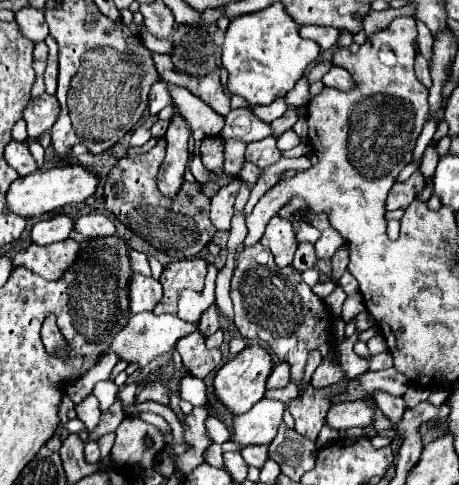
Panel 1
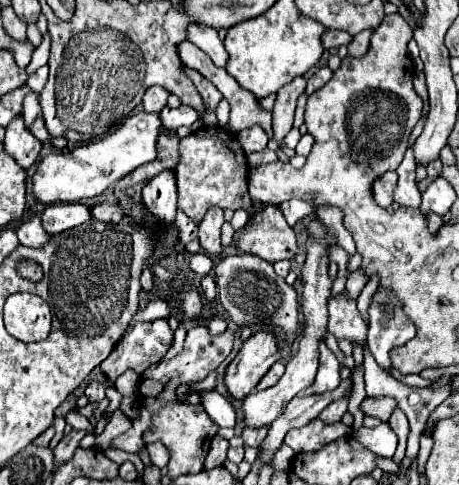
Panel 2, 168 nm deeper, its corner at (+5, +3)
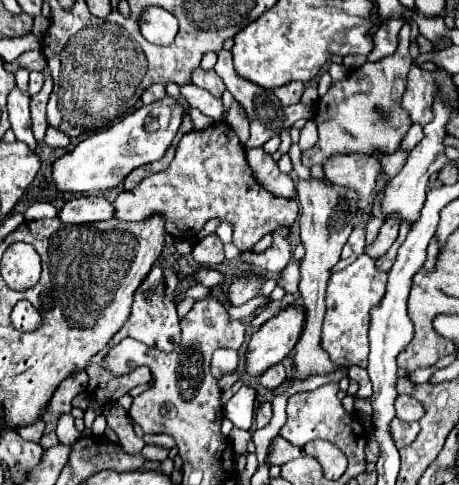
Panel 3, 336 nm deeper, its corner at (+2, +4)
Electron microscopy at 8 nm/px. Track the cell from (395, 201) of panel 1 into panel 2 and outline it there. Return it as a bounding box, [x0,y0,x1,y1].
[375,171,397,209]

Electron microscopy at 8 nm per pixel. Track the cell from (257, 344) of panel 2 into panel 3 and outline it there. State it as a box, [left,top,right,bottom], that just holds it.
[246,306,304,376]

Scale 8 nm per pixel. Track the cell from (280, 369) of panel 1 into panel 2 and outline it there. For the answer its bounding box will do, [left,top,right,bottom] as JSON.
[257,361,285,391]

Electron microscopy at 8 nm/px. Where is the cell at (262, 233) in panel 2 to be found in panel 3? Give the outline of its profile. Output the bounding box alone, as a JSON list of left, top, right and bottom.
[114,122,298,252]

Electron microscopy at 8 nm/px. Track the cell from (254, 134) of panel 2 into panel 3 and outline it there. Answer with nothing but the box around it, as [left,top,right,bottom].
[214,50,314,148]

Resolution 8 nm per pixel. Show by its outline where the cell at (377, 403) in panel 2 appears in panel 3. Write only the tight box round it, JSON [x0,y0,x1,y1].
[396,396,424,422]

